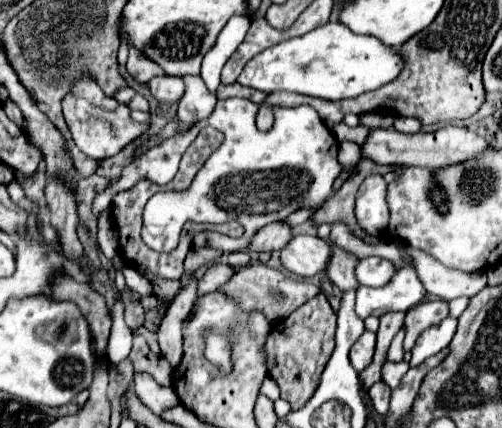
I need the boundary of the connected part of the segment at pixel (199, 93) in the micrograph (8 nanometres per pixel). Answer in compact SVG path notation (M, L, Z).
M186 76L184 84L186 84L186 94L178 102L180 132L186 132L192 122L208 118L216 106L216 94L206 88L200 76Z

